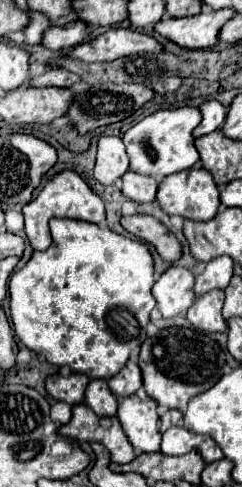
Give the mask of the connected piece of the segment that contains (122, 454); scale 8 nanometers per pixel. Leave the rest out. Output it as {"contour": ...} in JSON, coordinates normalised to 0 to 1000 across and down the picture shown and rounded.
{"contour":[[[351,828],[302,832],[302,856],[285,869],[244,877],[244,893],[310,906],[426,910],[450,922],[467,951],[533,951],[566,938],[483,856],[459,856],[459,860],[401,856]]]}

